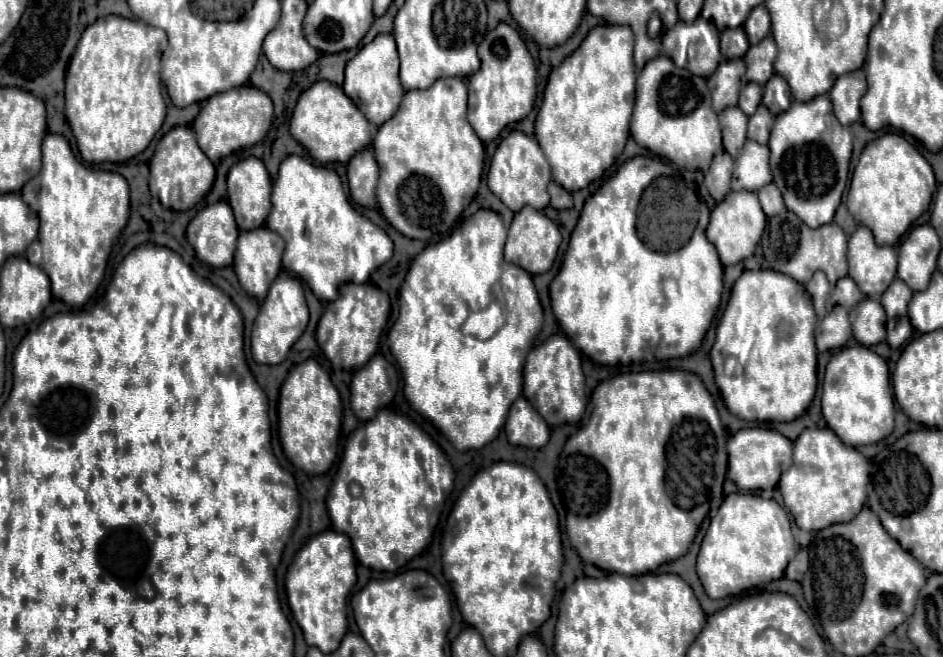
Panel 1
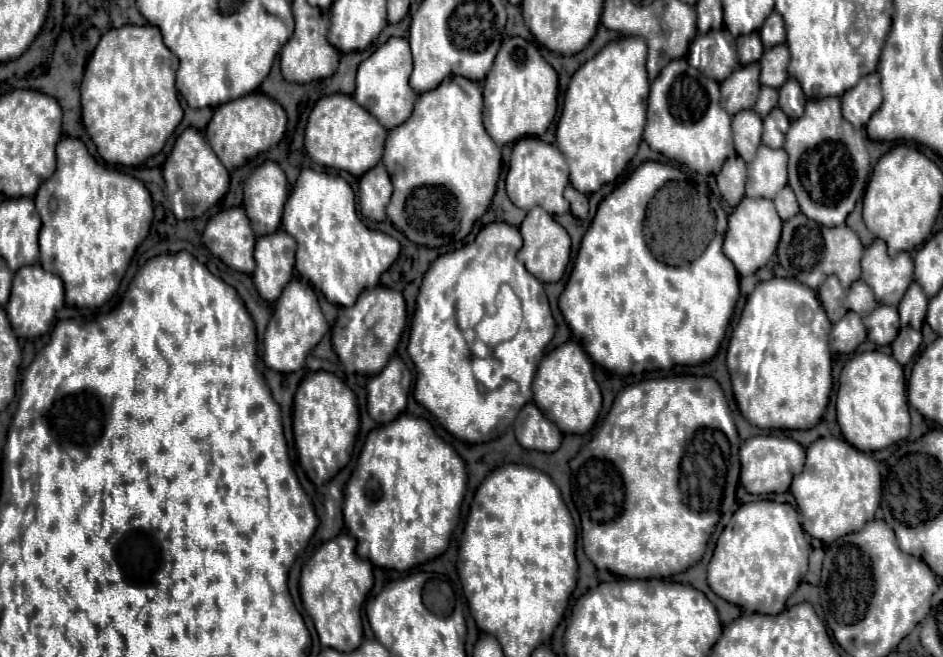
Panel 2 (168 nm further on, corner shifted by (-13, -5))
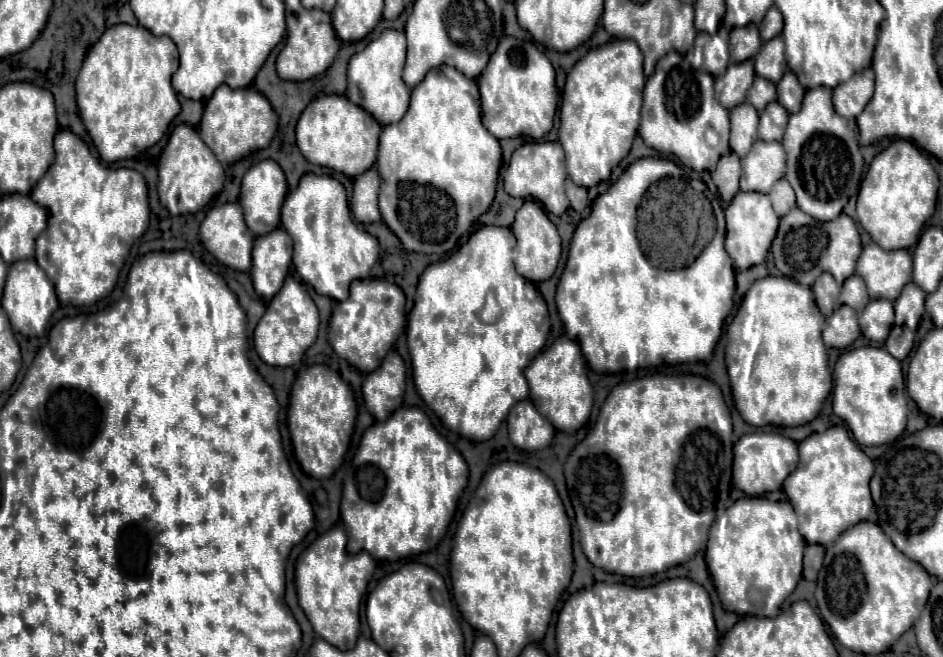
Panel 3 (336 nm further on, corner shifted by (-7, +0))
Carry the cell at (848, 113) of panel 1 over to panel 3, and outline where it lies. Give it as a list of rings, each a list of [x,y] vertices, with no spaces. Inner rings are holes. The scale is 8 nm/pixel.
[[[866,68],[852,76],[848,82],[834,88],[834,108],[844,118],[856,118],[874,92],[874,72],[872,68]]]

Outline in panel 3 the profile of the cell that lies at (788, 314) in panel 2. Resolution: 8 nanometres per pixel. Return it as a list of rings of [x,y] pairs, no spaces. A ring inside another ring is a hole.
[[[766,276],[750,286],[732,324],[728,326],[728,348],[726,348],[726,368],[730,376],[734,404],[748,424],[802,426],[818,416],[822,402],[832,390],[828,354],[822,342],[824,324],[826,318],[816,308],[814,294],[808,286],[802,286],[786,276]]]

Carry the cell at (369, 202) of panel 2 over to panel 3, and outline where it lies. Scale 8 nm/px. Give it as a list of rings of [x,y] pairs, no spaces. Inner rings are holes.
[[[368,168],[364,174],[354,178],[350,210],[358,222],[370,224],[382,220],[378,210],[378,192],[380,192],[380,176],[376,168]]]

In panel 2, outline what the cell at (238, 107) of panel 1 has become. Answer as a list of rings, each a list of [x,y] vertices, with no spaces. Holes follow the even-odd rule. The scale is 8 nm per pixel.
[[[250,93],[246,97],[228,101],[214,109],[214,117],[208,123],[206,139],[222,165],[230,171],[234,167],[244,165],[250,157],[276,147],[286,131],[286,113],[284,109],[264,93]]]

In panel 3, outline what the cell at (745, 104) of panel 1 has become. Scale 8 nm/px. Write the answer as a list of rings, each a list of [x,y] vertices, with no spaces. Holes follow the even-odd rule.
[[[756,78],[752,88],[748,90],[748,102],[762,112],[766,108],[766,104],[770,104],[772,100],[776,100],[776,86],[770,80],[760,80]]]

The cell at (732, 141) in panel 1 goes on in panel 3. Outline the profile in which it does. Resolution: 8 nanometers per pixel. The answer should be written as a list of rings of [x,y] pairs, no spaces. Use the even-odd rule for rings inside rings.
[[[744,102],[730,110],[730,148],[740,158],[744,158],[754,140],[758,140],[756,128],[758,128],[758,112],[752,108],[752,104]]]

